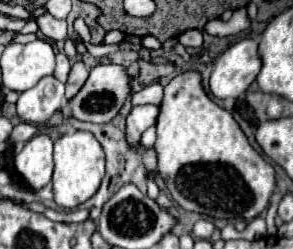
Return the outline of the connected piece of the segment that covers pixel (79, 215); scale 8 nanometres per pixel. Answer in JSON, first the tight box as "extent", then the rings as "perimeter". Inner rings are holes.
{"extent":[26,203,90,222],"perimeter":[[[26,203],[26,206],[34,211],[41,214],[44,214],[47,218],[55,222],[83,222],[90,218],[90,214],[85,209],[76,209],[71,210],[68,213],[66,212],[59,212],[48,207],[45,207],[43,204],[40,203]]]}

